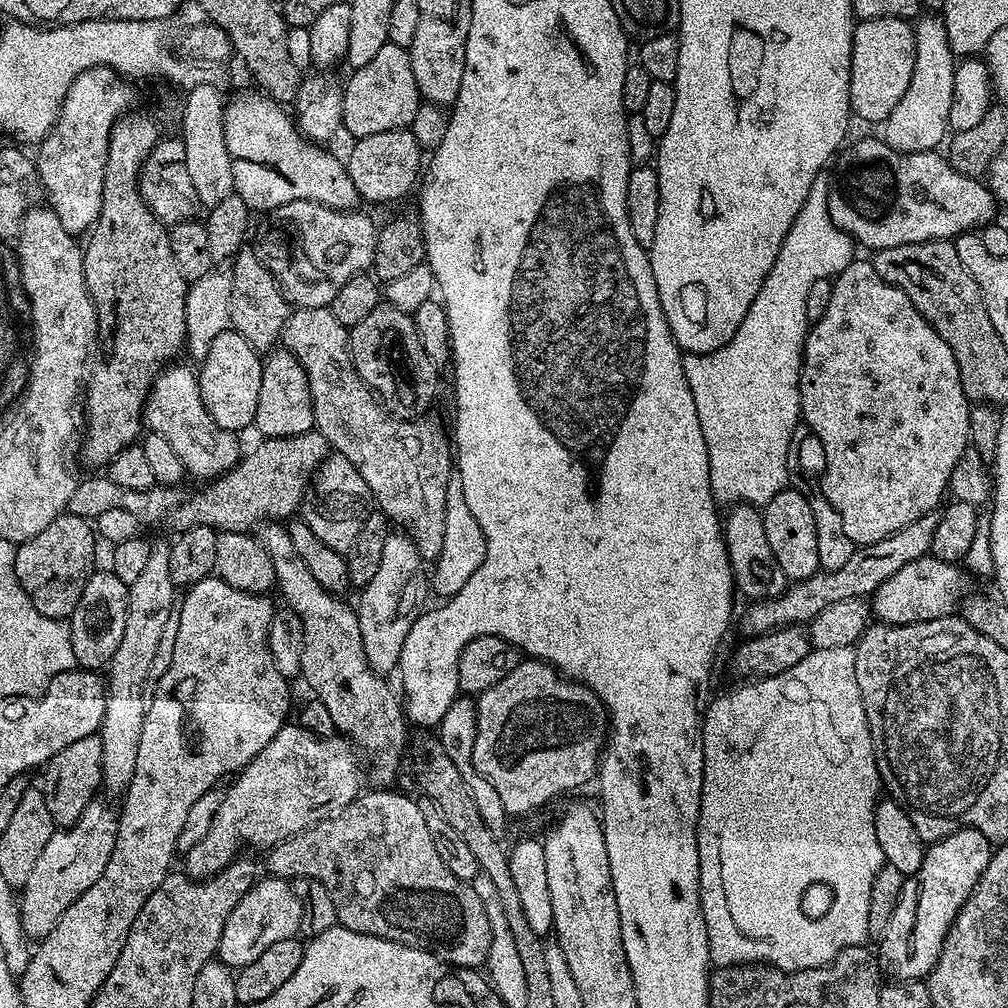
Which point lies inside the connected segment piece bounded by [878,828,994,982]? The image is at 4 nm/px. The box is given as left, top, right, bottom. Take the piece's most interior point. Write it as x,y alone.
926,906

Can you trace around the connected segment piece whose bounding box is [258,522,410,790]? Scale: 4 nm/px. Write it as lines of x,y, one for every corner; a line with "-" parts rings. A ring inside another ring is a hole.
268,522
263,525
258,539
264,549
270,554
270,562
274,562
276,571
276,583
278,592
284,595
283,603
298,614
302,622
304,633
302,634
302,666
300,676
313,688
315,699
330,710
330,718
334,718
334,726
339,735
347,738
362,753
366,761
366,780
369,785
380,790
388,790
393,787
396,775
400,772
400,763
404,760
404,743
408,740
409,725
402,707
399,695
392,693
392,688
387,684
385,677
368,665
366,650
362,646
362,630
356,617
355,607
350,603
343,604
339,595
328,592
312,574
306,563
298,556
294,548
294,542
288,534
287,527
276,522

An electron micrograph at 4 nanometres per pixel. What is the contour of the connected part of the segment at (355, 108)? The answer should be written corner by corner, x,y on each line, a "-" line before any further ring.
388,43
378,50
371,62
366,62
366,66
351,73
348,85
345,83
342,88
342,128
345,133
348,131
352,138
359,138
412,125
414,114
418,114
422,101
408,53
409,49

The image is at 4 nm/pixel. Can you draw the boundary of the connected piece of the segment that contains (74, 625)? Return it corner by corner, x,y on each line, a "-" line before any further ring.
93,571
84,584
82,598
78,598
78,606
72,611
67,625
72,643
72,658
84,670
107,669
114,658
114,650
118,650
118,642
122,642
122,633
126,631
128,585
112,571
100,571

